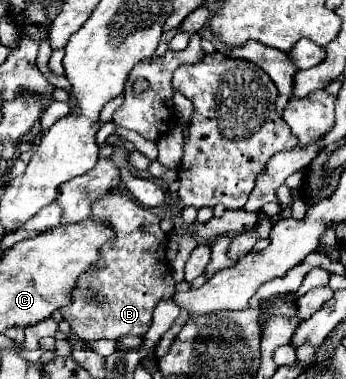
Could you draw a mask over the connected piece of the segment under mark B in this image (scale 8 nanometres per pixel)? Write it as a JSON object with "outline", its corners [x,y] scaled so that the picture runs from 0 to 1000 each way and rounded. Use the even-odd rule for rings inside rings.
{"outline":[[[303,509],[263,536],[263,578],[332,609],[315,657],[286,657],[303,704],[246,715],[205,768],[205,805],[176,810],[211,879],[246,900],[350,894],[367,884],[419,889],[436,831],[460,794],[506,778],[506,741],[477,678],[483,620],[460,604],[460,573],[355,509]]]}

